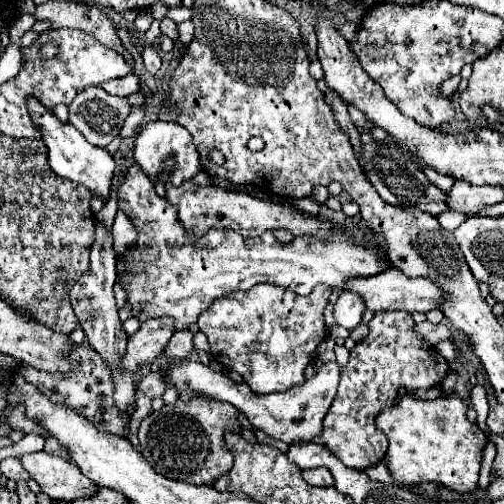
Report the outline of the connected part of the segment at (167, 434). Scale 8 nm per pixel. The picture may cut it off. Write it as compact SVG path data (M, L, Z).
M193 395L189 401L177 399L173 405L163 405L141 421L139 445L141 455L151 463L157 473L185 481L191 485L209 485L221 473L227 473L233 463L233 455L223 441L223 431L241 431L237 421L237 409L229 403L209 399L203 395Z

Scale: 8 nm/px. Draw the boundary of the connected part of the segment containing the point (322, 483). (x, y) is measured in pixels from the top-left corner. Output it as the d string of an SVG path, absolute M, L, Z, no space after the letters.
M325 467L305 469L305 471L303 471L303 479L305 479L309 485L315 485L315 487L329 487L329 485L333 485L333 477L331 477L329 469L325 469Z

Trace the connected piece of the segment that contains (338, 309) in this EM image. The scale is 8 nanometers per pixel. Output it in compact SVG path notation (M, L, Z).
M341 293L337 303L335 303L333 315L335 315L337 325L351 331L361 323L361 317L363 317L365 309L367 307L365 307L363 297L359 297L357 293Z

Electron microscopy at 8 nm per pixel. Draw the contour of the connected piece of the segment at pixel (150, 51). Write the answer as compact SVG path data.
M145 47L143 63L145 63L145 67L147 67L147 71L151 75L157 75L159 69L161 69L161 59L159 59L159 55L157 55L157 51L153 47Z

